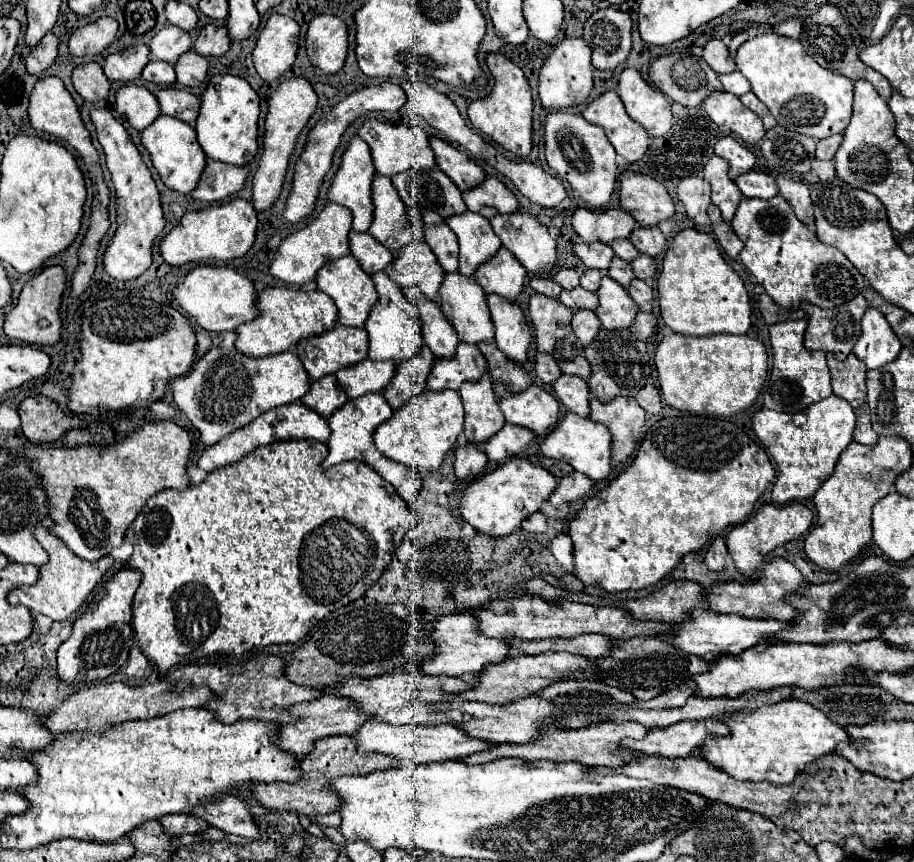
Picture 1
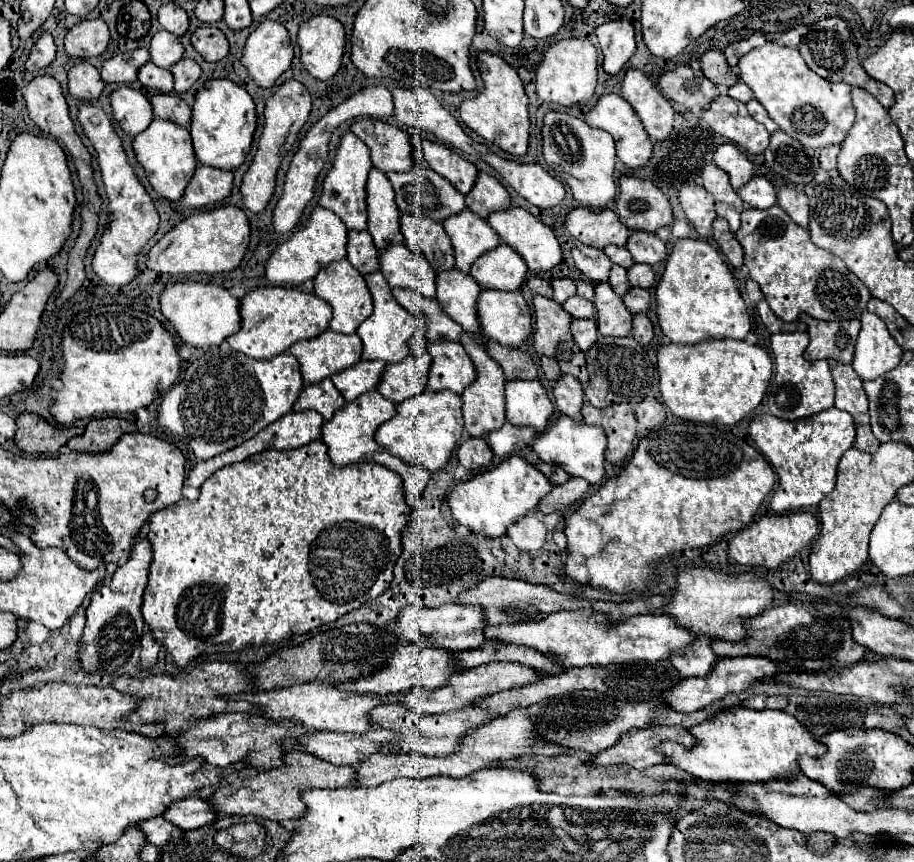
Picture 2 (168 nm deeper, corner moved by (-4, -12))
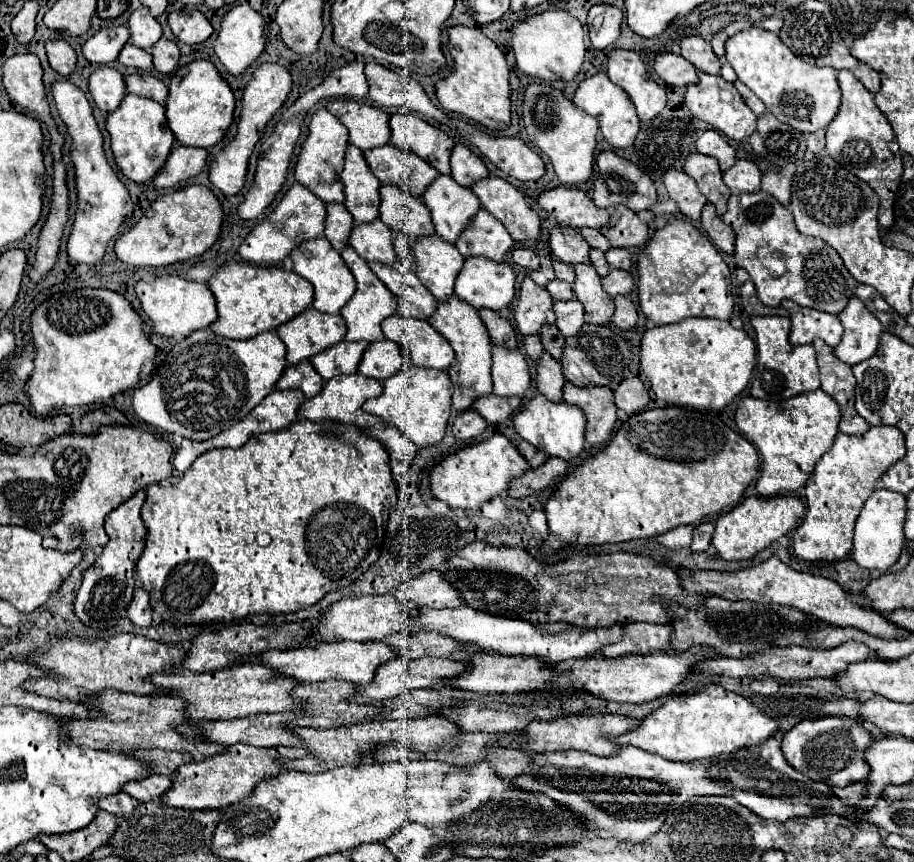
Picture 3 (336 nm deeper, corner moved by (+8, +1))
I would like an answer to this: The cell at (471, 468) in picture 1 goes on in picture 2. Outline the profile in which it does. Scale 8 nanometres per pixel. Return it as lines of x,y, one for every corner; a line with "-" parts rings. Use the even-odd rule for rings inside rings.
467,439
459,447
459,463
469,471
487,467
491,459
493,459
493,453
489,451
489,443
485,443
485,439

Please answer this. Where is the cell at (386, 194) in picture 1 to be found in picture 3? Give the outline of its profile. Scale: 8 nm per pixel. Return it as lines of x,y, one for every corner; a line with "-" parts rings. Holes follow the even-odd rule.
349,144
347,148
341,180
347,196
345,208
355,218
355,224
369,224
377,220
381,202
381,182
377,180
377,176
373,176
363,152
353,144

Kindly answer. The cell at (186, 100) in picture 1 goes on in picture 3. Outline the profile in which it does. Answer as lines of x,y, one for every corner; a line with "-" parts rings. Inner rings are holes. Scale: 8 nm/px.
131,74
125,76
125,84
127,84
127,92
135,94
135,96
143,96
143,98
151,98
159,104
165,104
169,88
155,76
151,74

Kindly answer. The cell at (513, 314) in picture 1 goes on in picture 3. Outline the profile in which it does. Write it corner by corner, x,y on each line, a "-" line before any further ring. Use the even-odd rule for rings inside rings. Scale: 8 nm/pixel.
465,258
465,266
455,282
455,296
473,308
489,308
493,312
501,312
509,308
515,298
515,272
507,262
489,262
487,258

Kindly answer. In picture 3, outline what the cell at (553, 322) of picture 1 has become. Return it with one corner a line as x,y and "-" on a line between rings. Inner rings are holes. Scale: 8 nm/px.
529,276
523,280
521,292
519,292
519,302
515,308
515,324
517,330
523,336
539,334
541,326
553,324
555,314
553,314
553,298
551,294
537,286

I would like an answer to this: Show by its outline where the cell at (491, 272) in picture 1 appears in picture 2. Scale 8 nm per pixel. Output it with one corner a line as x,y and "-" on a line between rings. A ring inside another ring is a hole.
499,243
493,251
481,255
473,263
471,275
477,279
481,289
515,291
527,275
527,263
507,243

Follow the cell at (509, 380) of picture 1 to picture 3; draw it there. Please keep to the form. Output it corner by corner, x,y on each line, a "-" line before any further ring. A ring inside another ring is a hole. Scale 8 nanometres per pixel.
481,310
479,316
481,316
485,328
489,330
493,346
501,346
501,348
507,348
507,350
515,350
517,348
515,332
513,332
511,324
505,318
501,318
493,310

